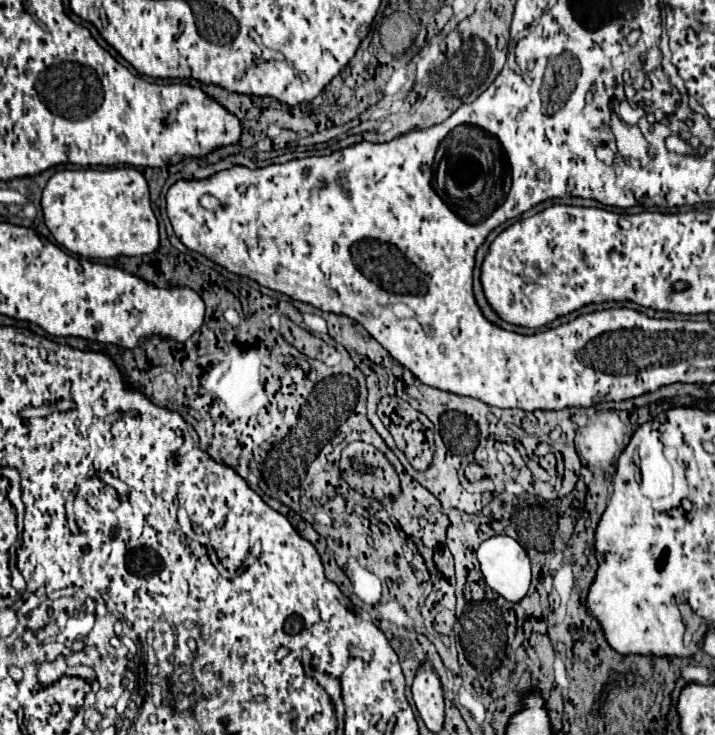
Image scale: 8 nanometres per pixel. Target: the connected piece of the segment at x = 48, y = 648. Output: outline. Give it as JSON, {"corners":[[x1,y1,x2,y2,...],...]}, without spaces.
{"corners":[[58,641,44,644,44,648,45,648,46,660,48,661,55,660,56,657,60,655,60,653,65,658,68,658,72,655,71,652,69,652,69,649,64,644,60,645,60,642]]}

